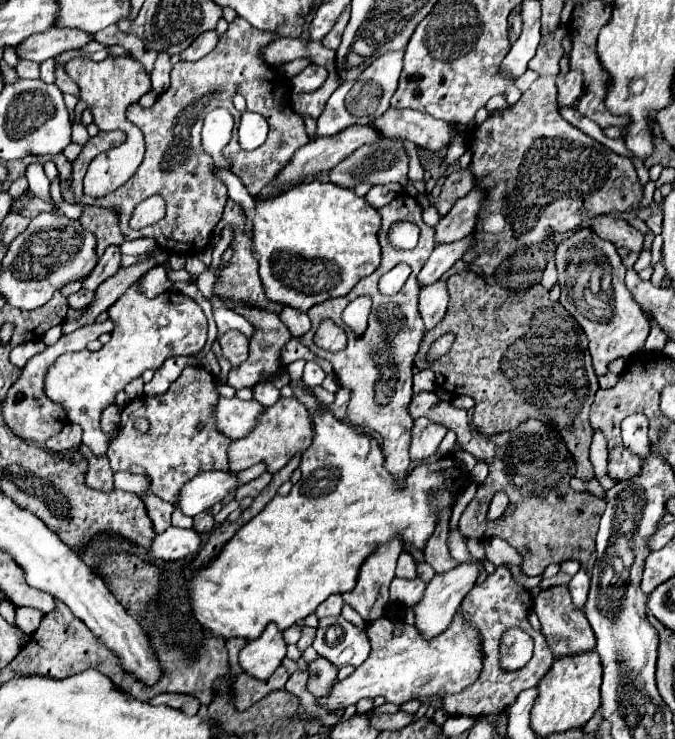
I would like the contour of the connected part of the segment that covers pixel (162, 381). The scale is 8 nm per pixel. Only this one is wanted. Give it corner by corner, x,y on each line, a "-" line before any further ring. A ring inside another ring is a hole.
180,356
180,358
168,358
166,364
162,364
156,370
154,378
148,384
144,384
144,394
146,396
164,394
170,388
170,384
180,376
180,372
186,366
196,366
196,364
198,364
198,358
196,356
194,358
184,358
184,356

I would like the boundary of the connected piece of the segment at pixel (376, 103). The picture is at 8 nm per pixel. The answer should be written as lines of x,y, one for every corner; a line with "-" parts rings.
404,50
396,52
386,52
384,56
378,56
360,76
354,80
352,90
346,90
346,84
342,84
326,102
326,108
322,116
318,118
316,126
316,136
332,136
338,134
340,130
354,126
354,124
370,124
370,120
376,120
382,116
382,112
388,110
390,98
396,92
398,86
398,76
402,72
402,56

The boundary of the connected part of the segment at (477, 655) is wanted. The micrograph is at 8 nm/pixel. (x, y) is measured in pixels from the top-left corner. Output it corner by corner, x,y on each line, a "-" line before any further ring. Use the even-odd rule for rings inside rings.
460,612
454,616
452,626
434,640
422,640
422,636
418,636
418,630
406,624
400,636
392,636
394,626
402,628
402,624
392,624
388,618
382,616
366,628
372,644
368,660
358,666
348,678
336,682
330,694
316,698
318,706
330,712
342,712
362,698
376,696
384,696
386,702
400,706
412,698
456,694
478,678
482,668
480,636
474,626
466,624

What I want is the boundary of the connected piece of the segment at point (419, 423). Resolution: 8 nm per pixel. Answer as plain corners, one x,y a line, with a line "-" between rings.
414,420
412,426
412,440
410,440
410,460
426,460
430,458
438,444
442,442
446,428
438,428
438,424
430,420

